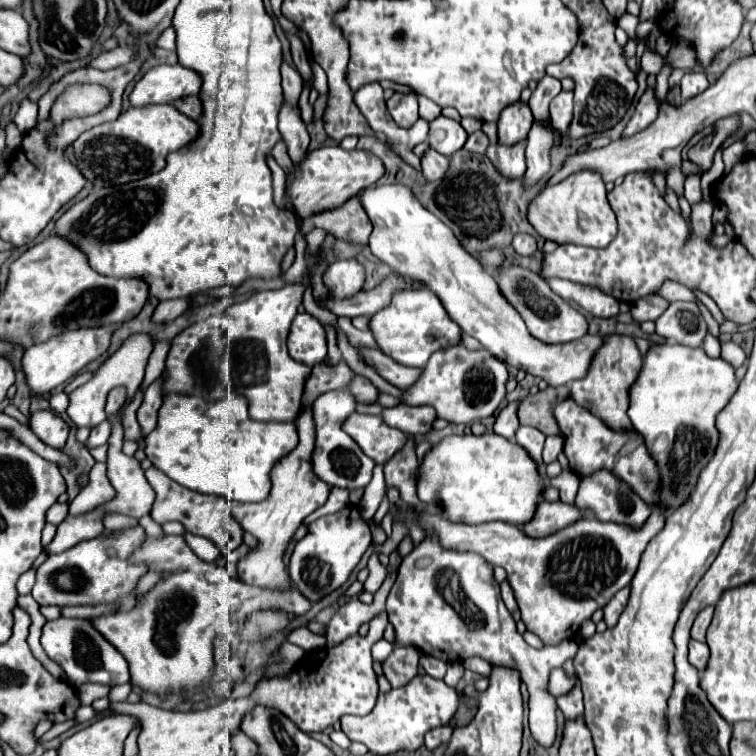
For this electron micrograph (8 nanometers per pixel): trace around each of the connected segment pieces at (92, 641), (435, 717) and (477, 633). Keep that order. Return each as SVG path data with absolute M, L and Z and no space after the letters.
M56 618L46 622L42 628L42 648L48 654L50 660L62 666L66 672L66 682L74 688L82 684L106 684L106 686L116 686L116 684L126 684L128 682L128 664L124 664L124 656L112 648L90 624L90 620L78 620L78 618Z
M414 676L404 688L392 688L386 694L380 692L376 706L370 714L366 714L366 716L342 716L340 722L342 722L342 730L346 732L346 736L352 742L362 742L368 746L370 752L376 752L376 754L394 754L398 750L420 748L424 742L424 734L432 728L444 726L456 714L456 708L458 708L458 694L454 688L446 686L444 680L436 680L432 676Z
M424 538L408 556L402 558L398 578L386 600L390 624L396 628L394 646L416 646L420 652L444 662L466 660L470 656L486 658L490 664L518 668L522 682L530 692L530 730L538 744L552 746L556 738L556 698L544 688L548 674L574 658L578 644L564 640L556 646L534 650L516 630L516 622L500 598L500 586L494 580L494 566L474 552L456 552L442 548L434 538Z

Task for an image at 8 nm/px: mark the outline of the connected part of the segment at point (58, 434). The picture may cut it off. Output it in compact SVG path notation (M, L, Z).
M34 412L30 416L30 430L52 448L64 448L68 438L66 422L52 412Z

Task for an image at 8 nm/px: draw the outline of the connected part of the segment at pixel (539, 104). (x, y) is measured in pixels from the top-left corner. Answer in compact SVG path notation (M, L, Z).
M544 76L542 82L538 82L538 88L532 92L532 98L530 98L530 108L532 108L532 114L534 114L534 120L540 123L545 123L546 126L552 128L550 124L550 112L548 112L548 106L552 102L552 98L556 94L560 94L562 86L560 86L560 80L552 78L552 76Z

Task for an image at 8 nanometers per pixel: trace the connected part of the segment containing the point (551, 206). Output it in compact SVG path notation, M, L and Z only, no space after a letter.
M578 170L566 180L546 186L528 208L528 220L536 232L558 244L580 244L592 248L608 246L618 232L618 220L606 200L606 186L596 170Z

